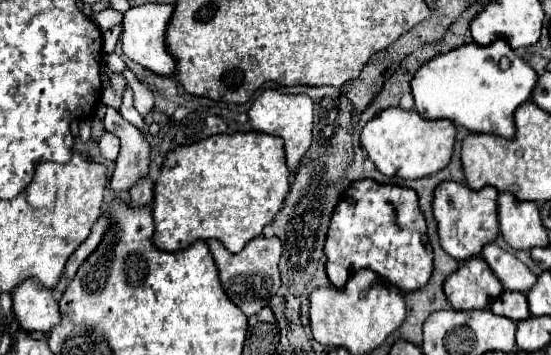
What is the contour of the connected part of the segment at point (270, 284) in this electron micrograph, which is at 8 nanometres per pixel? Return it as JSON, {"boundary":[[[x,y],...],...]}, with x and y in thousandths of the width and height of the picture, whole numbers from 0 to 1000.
{"boundary":[[[468,665],[468,670],[454,676],[443,693],[443,704],[432,710],[432,715],[414,710],[407,699],[407,687],[396,682],[396,676],[377,676],[377,693],[381,693],[381,710],[385,710],[388,738],[396,749],[399,794],[403,794],[403,811],[407,811],[410,834],[446,890],[457,890],[457,885],[472,879],[508,811],[508,761],[505,761],[505,732],[508,732],[508,715],[512,715],[508,676],[501,665],[497,670]]]}

